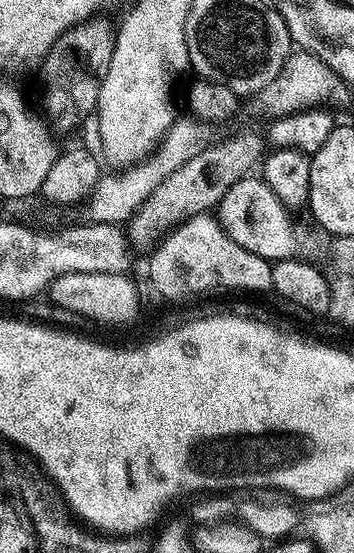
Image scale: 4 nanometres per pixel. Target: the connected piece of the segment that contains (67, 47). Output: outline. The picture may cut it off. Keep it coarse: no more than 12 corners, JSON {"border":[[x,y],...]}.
{"border":[[86,22],[40,61],[45,116],[69,132],[97,111],[114,31]]}

